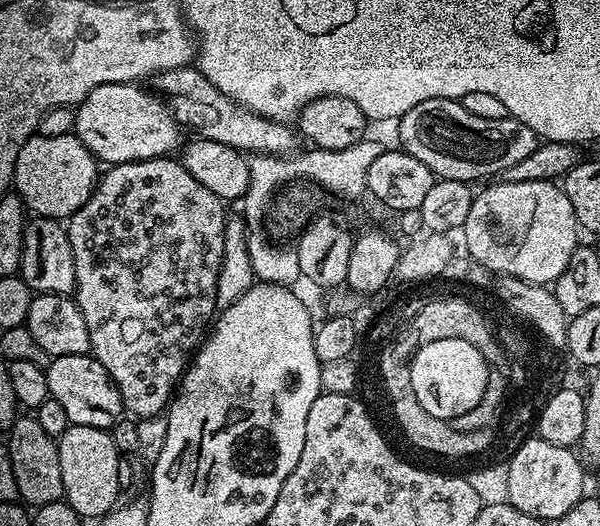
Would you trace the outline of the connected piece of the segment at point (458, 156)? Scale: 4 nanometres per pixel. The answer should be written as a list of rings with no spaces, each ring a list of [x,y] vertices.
[[[442,98],[418,102],[414,110],[400,117],[398,127],[399,147],[418,158],[418,162],[426,162],[426,166],[430,166],[432,173],[441,180],[477,182],[499,177],[506,166],[514,166],[514,162],[522,162],[522,158],[534,154],[538,143],[536,132],[522,122],[511,118],[477,118],[458,100]]]

